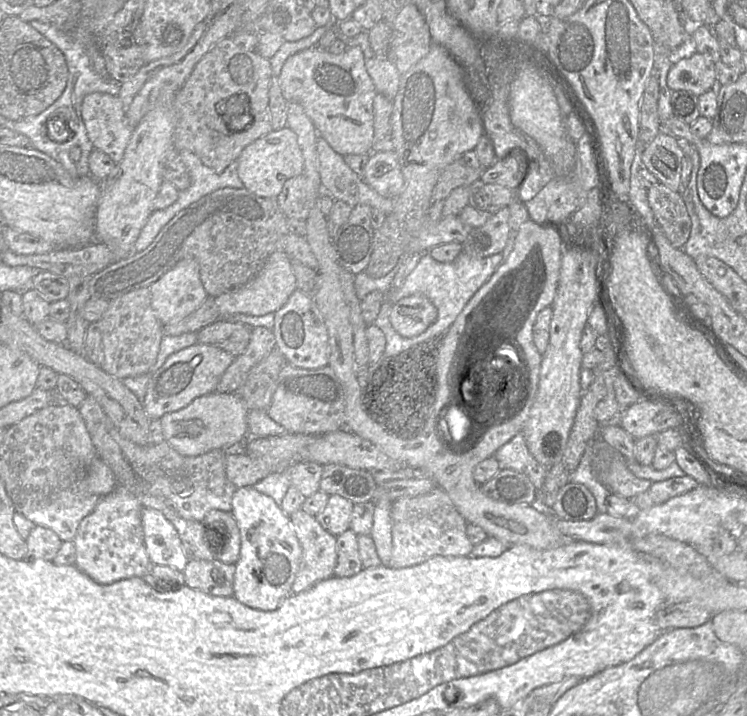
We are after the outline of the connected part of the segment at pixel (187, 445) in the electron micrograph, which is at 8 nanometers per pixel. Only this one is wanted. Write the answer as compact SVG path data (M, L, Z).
M213 392L194 399L185 408L165 414L159 420L165 441L180 455L194 457L216 449L239 450L248 438L249 412L238 395Z

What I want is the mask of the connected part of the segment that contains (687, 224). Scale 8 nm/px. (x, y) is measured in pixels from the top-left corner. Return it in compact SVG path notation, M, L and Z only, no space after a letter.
M658 182L647 190L649 205L658 225L676 248L682 248L691 232L691 220L680 193Z

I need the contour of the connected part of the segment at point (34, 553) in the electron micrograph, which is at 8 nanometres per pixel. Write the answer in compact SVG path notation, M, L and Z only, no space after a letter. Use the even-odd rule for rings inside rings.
M35 525L30 531L26 543L27 552L23 560L34 562L36 560L52 561L63 542L51 529Z

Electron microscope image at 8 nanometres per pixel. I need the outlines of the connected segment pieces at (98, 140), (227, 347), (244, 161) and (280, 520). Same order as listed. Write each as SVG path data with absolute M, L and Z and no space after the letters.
M100 92L86 95L81 104L81 116L93 148L107 154L114 163L120 163L124 157L133 129L129 124L119 96Z
M219 319L199 330L197 340L198 343L215 346L237 357L246 350L251 330L252 327L241 322Z
M286 126L246 146L236 163L237 175L245 189L262 198L276 199L286 180L303 174L304 159L296 134Z
M254 487L237 489L231 514L237 522L241 539L239 558L234 565L233 597L257 610L275 610L291 593L302 556L290 517L271 497Z

